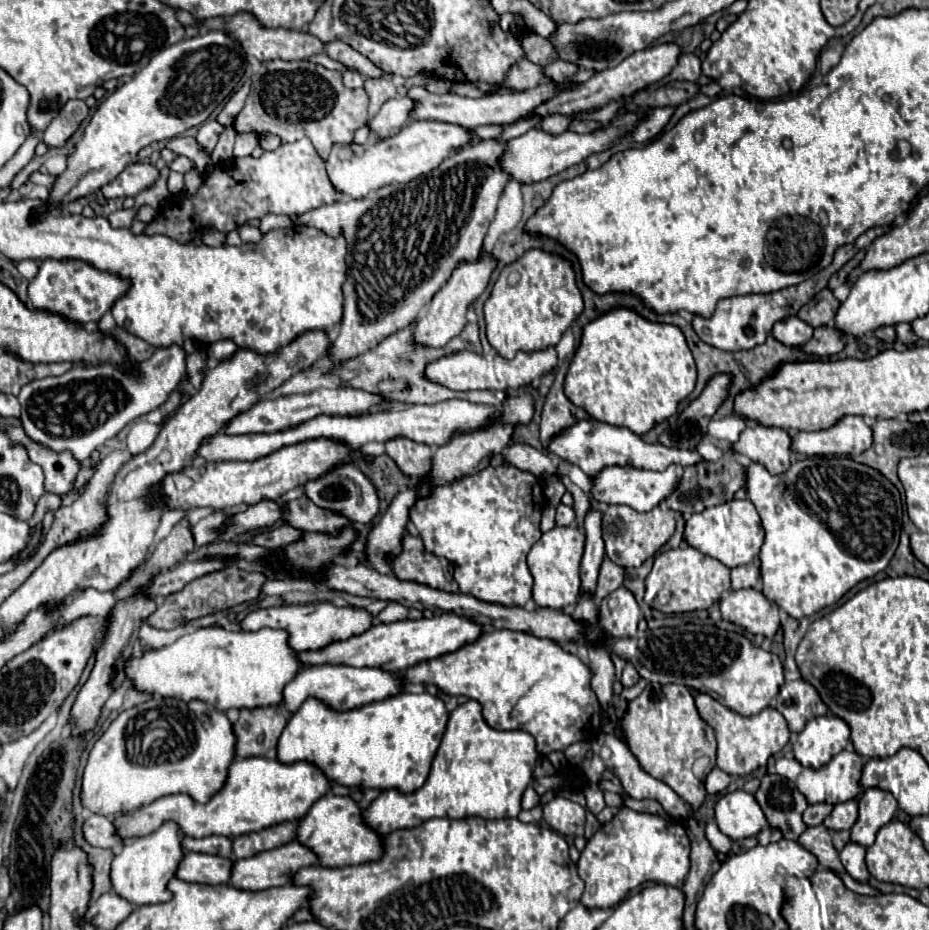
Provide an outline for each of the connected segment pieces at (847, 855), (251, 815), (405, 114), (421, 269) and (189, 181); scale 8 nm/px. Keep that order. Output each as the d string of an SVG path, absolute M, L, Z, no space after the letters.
M849 842L841 850L841 862L843 862L847 874L859 882L867 882L867 878L869 878L869 870L867 870L863 858L865 858L865 848L861 844Z
M245 758L233 760L225 778L223 788L207 802L199 804L187 794L171 794L157 798L155 802L137 808L135 812L121 814L113 818L115 832L121 840L141 838L155 832L163 822L173 820L185 836L241 836L249 832L263 830L267 826L279 822L297 822L305 816L315 800L319 800L329 790L329 780L325 774L309 764L309 762L295 762L295 764L281 764L277 760L267 758Z
M407 96L393 98L383 104L381 112L369 122L369 128L377 138L387 138L391 132L399 130L405 120L409 120L411 108L413 108L413 102Z
M479 140L477 146L467 146L445 158L439 168L431 170L427 176L419 176L407 184L389 184L361 200L341 200L299 216L301 224L319 228L329 236L337 236L341 228L347 240L347 282L343 286L345 314L339 336L327 352L335 364L373 350L381 340L409 326L421 308L429 304L435 292L449 280L457 264L475 262L479 258L485 232L495 216L501 192L509 182L509 176L503 174L497 164L503 150L505 144L501 142Z
M191 168L189 172L185 172L183 178L185 178L185 194L195 194L197 188L201 186L201 180L203 180L203 176L197 168Z

